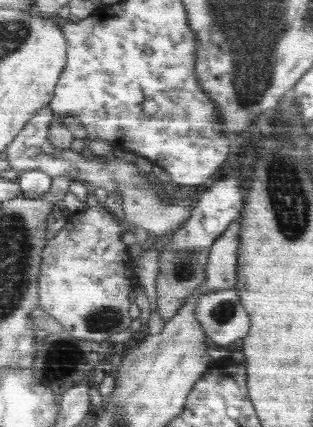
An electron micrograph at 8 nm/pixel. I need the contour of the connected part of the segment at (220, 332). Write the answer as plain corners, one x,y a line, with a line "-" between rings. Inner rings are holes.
235,289
202,294
196,312
206,336
222,348
238,344
252,328
252,318

